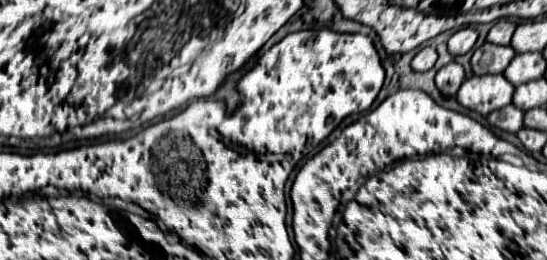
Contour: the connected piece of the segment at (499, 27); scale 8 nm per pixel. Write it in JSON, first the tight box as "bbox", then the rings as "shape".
{"bbox":[488,20,516,44],"shape":[[[498,20],[492,26],[492,30],[488,32],[488,42],[494,42],[494,44],[510,44],[514,30],[516,30],[516,24],[514,22],[510,22],[510,20]]]}

